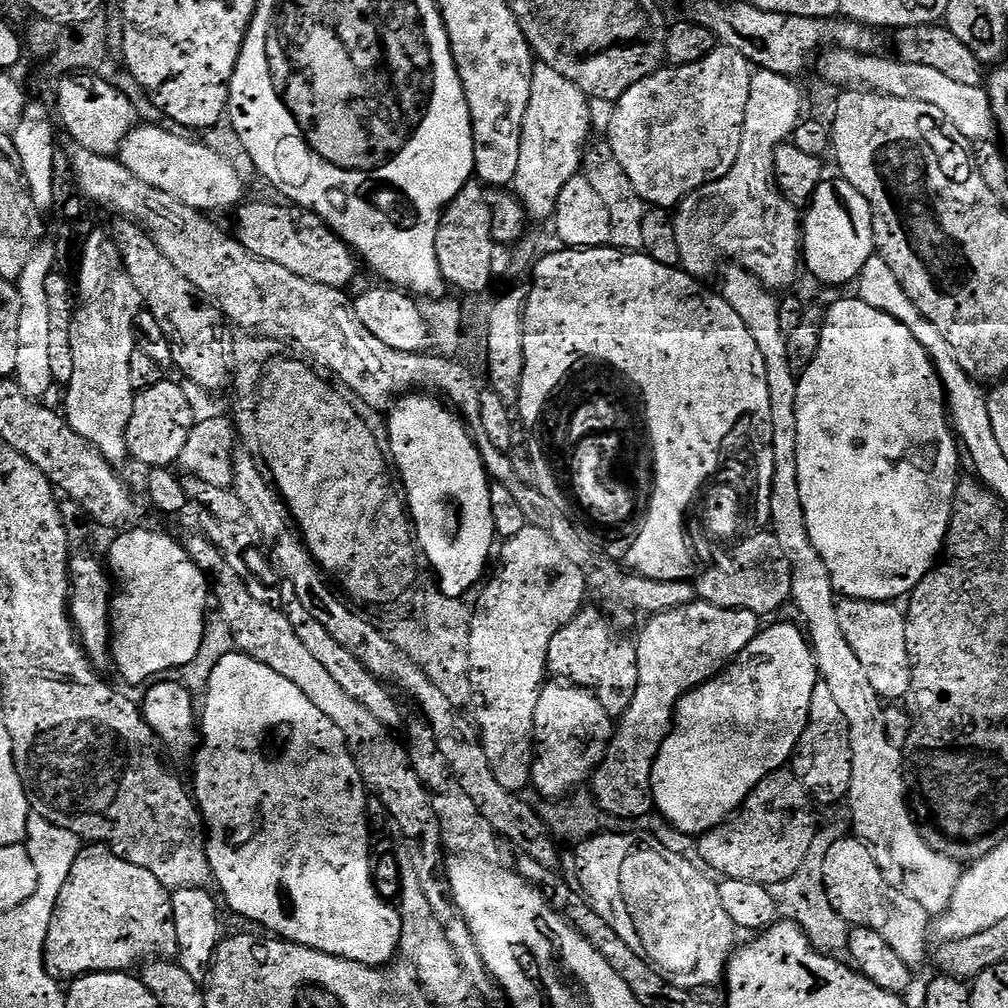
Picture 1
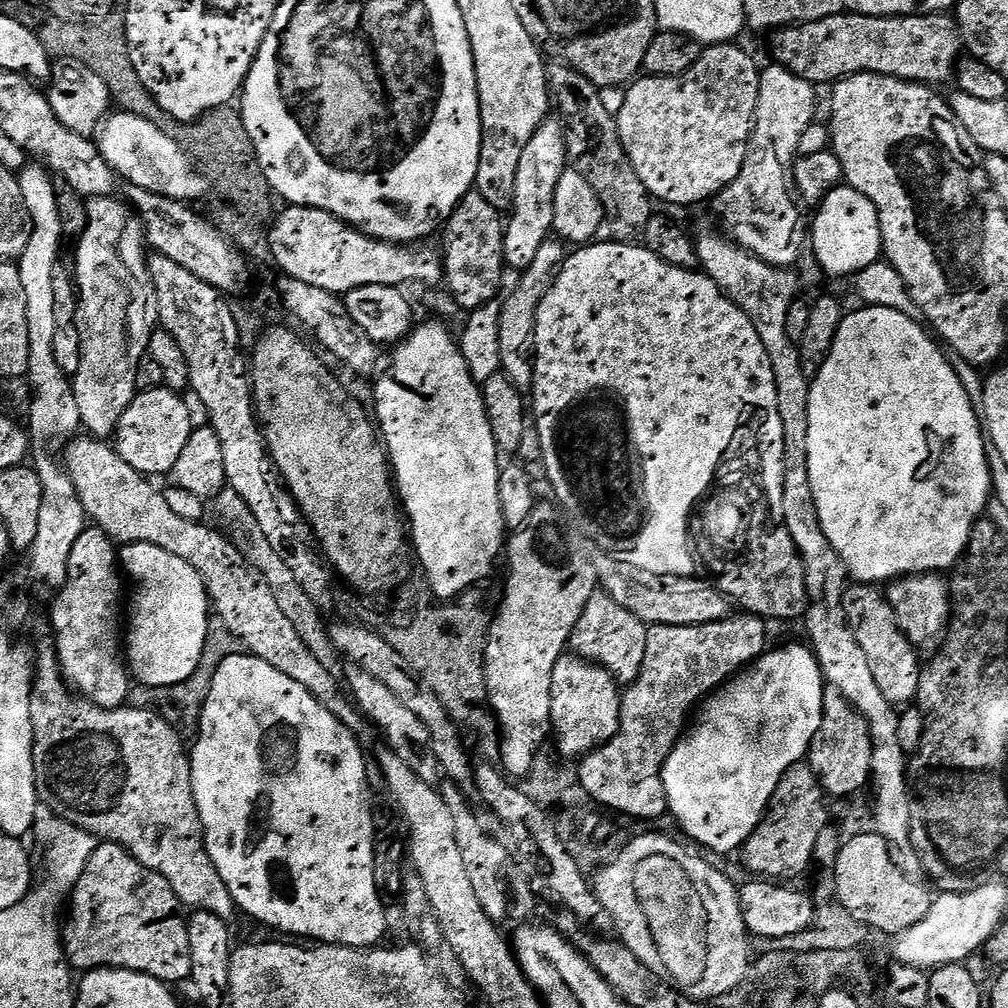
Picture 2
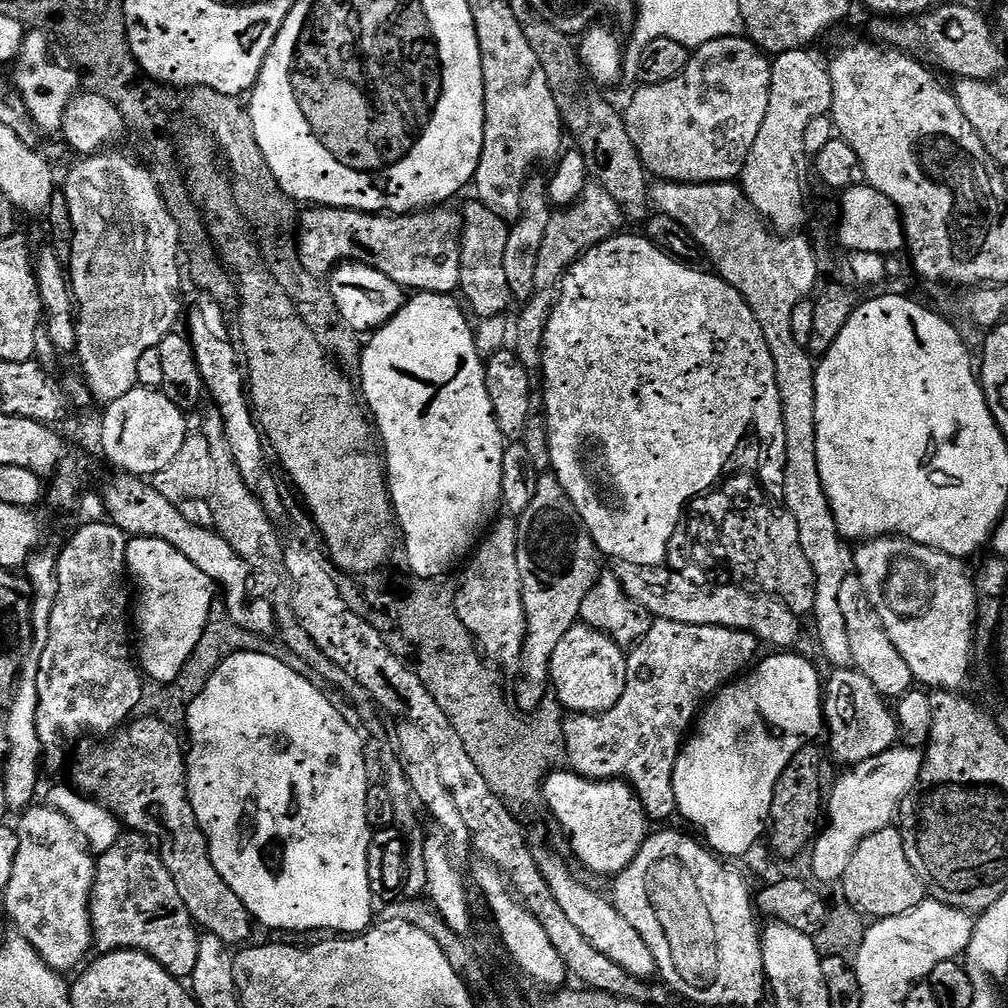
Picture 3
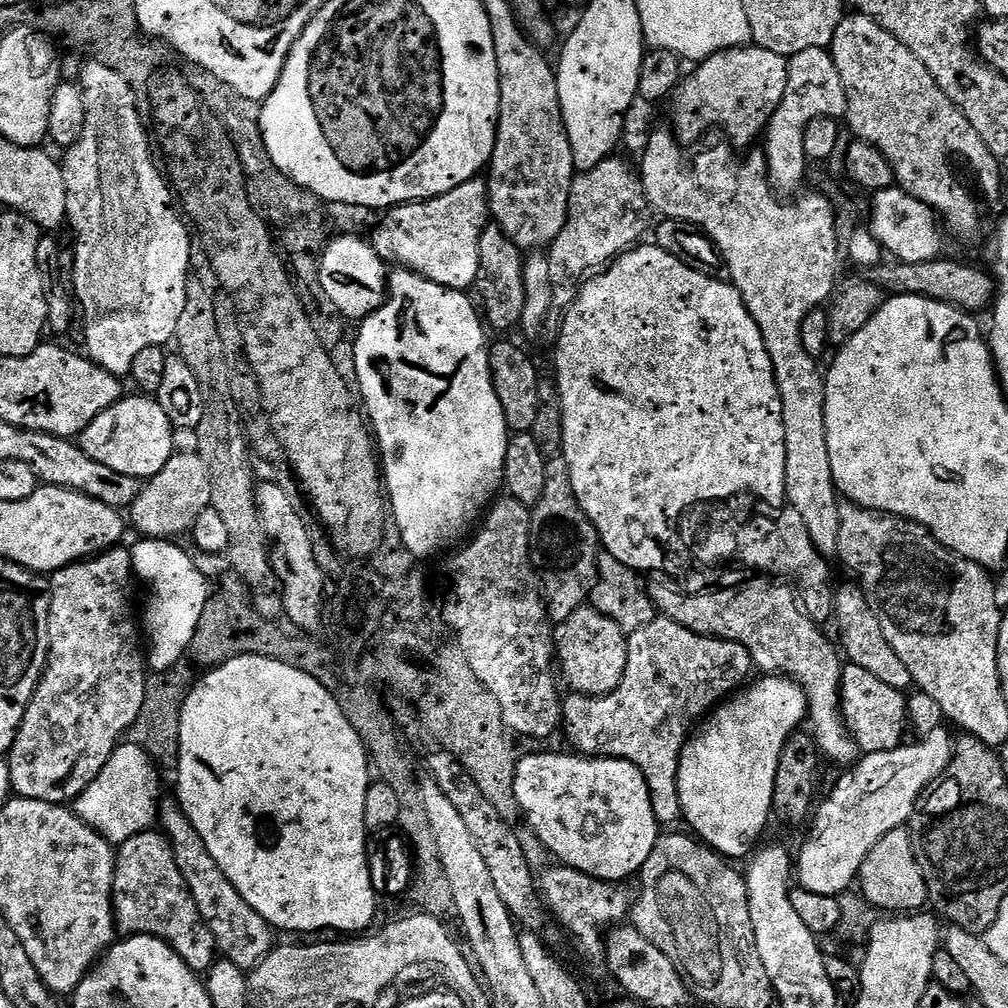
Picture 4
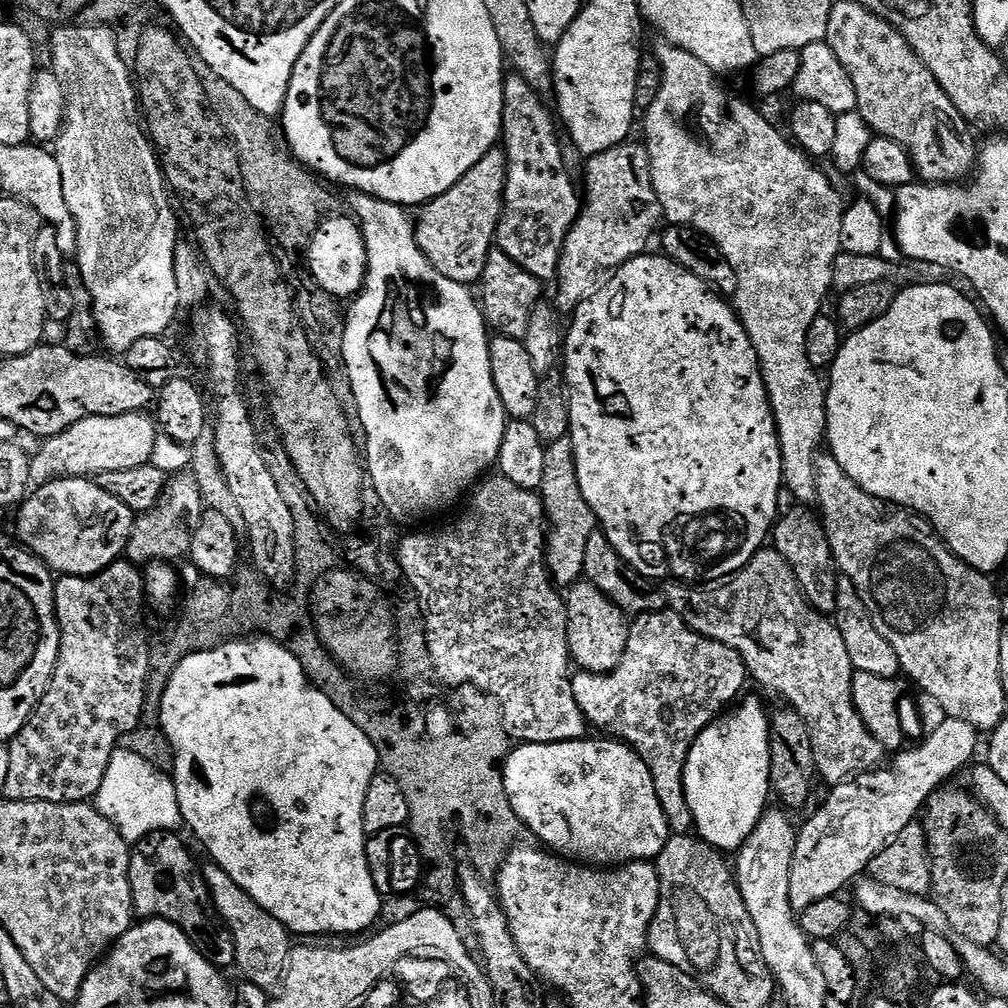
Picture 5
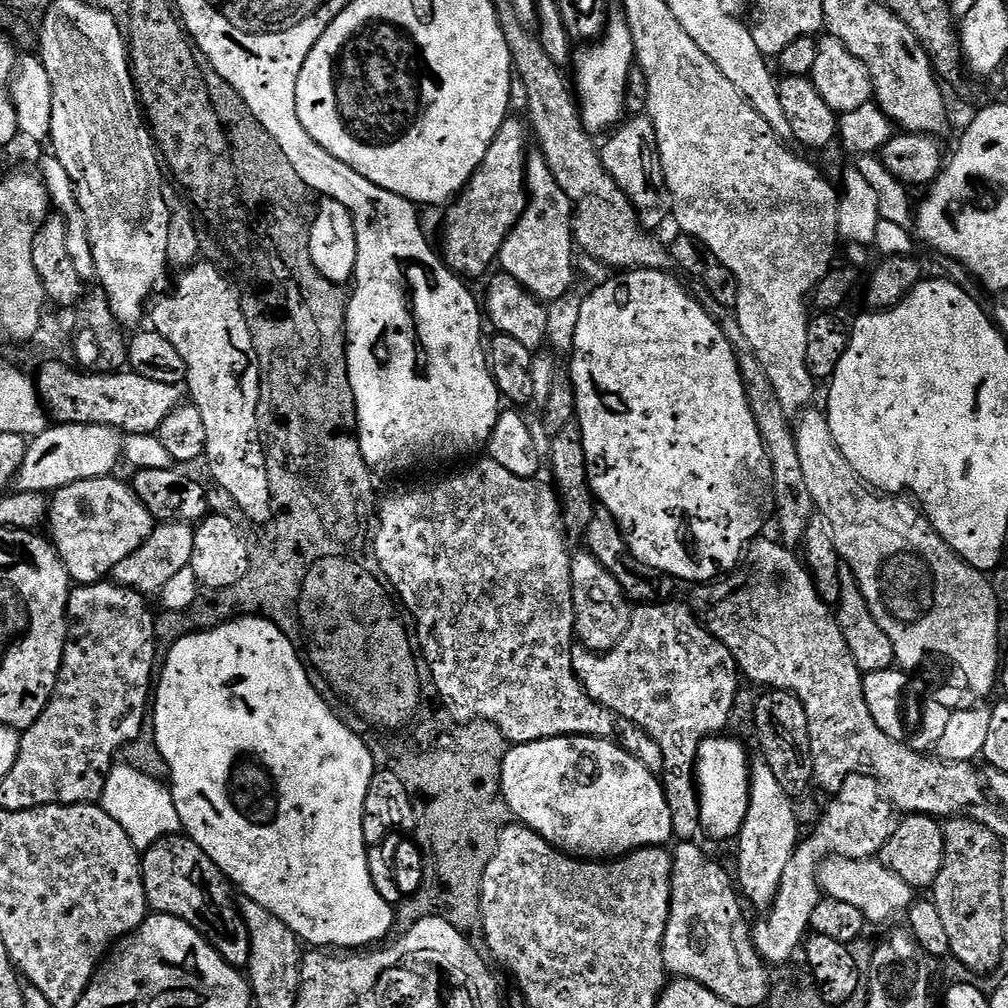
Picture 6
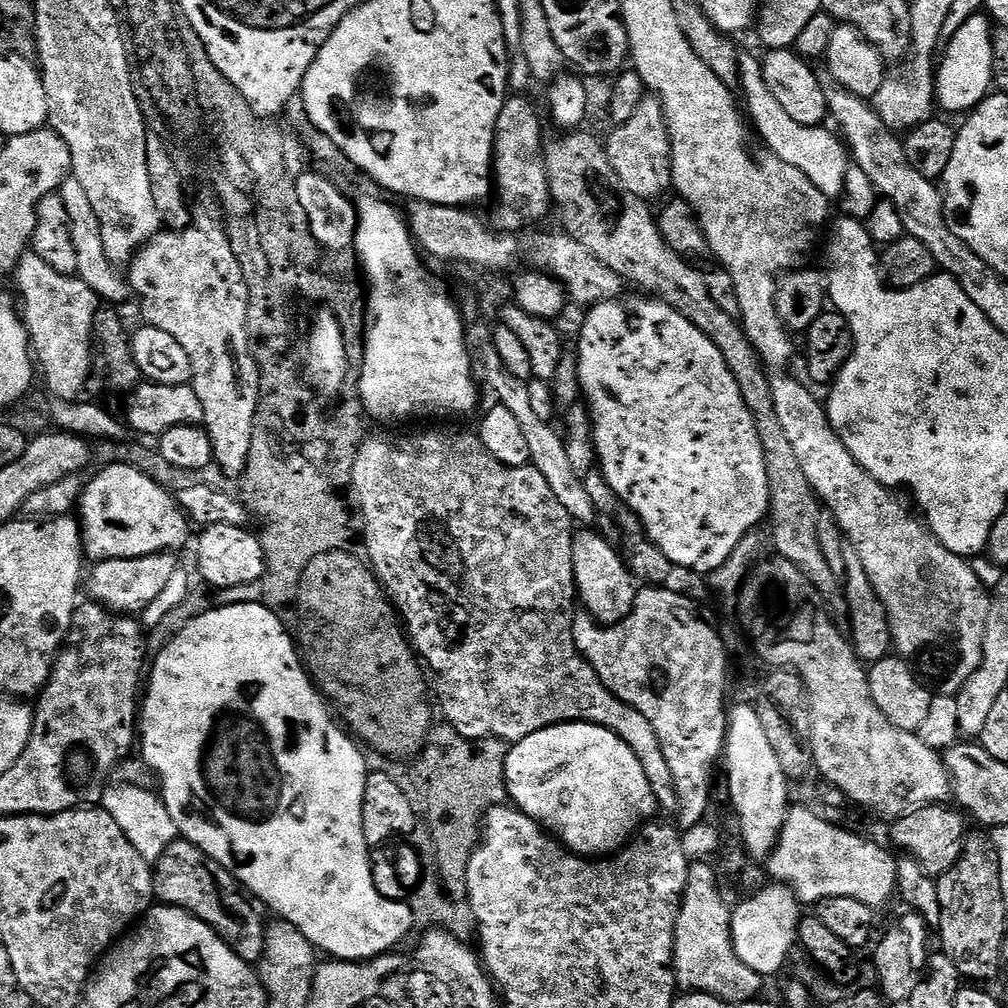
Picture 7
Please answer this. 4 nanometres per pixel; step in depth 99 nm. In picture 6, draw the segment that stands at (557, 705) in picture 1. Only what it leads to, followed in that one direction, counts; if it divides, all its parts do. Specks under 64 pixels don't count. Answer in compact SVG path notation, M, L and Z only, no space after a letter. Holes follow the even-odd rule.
M587 550L572 556L572 593L579 643L598 653L609 652L618 646L618 642L622 642L627 634L634 608L614 574Z

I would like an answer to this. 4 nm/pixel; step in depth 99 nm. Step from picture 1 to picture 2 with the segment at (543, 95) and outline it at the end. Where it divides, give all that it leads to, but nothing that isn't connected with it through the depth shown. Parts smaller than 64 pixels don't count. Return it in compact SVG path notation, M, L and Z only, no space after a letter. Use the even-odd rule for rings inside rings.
M549 118L542 126L538 126L534 138L530 138L530 142L526 142L526 150L522 150L522 158L518 161L518 178L514 178L514 198L510 209L512 217L507 217L504 229L504 263L509 269L528 268L530 262L534 262L534 254L538 254L542 242L549 239L554 222L554 190L558 190L558 178L562 178L562 174L568 167L564 125L560 123L559 119Z

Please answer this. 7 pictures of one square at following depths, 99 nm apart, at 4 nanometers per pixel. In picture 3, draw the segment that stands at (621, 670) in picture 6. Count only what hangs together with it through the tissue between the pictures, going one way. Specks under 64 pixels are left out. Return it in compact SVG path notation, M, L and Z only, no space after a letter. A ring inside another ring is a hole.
M653 619L650 630L627 653L626 690L622 690L622 698L618 698L616 705L599 714L572 714L565 719L567 767L587 780L624 781L640 799L649 821L675 817L678 809L672 785L674 766L686 733L693 727L705 701L725 684L735 681L757 659L756 648L758 641L751 632Z

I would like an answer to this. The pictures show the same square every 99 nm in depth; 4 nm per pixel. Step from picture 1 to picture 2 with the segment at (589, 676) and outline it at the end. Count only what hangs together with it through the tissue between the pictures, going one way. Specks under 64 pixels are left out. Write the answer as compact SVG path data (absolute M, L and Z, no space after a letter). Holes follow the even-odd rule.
M597 590L586 602L586 610L582 610L582 618L572 627L570 648L582 660L587 660L601 668L616 681L617 685L633 684L642 670L642 662L646 658L646 638L649 625L643 624L630 610L618 606L614 598L603 590Z

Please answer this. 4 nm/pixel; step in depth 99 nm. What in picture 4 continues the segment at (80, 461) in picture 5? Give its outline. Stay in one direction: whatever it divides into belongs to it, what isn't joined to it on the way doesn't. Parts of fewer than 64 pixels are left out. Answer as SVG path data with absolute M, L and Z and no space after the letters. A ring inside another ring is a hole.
M125 395L114 406L110 406L78 437L80 449L94 462L110 466L110 470L119 470L141 478L151 478L166 466L174 451L174 429L166 410L151 395Z

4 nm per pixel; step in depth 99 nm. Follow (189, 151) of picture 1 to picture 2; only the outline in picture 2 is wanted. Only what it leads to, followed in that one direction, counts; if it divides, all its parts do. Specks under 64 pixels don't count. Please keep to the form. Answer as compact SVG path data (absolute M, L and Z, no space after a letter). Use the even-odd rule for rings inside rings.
M121 110L113 111L98 129L98 143L102 158L106 158L106 162L121 181L129 180L127 183L131 187L150 190L159 196L181 202L196 202L192 200L200 200L210 192L207 177L196 167L188 152L173 138L168 138L158 126L154 126L154 122L146 122L146 118L138 118Z

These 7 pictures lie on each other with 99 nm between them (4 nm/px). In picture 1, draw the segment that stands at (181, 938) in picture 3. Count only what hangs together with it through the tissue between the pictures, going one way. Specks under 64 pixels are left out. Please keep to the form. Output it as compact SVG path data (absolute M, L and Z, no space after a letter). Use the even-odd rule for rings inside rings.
M89 843L81 847L78 858L74 858L74 866L70 866L70 878L66 878L66 886L62 886L62 894L58 894L58 902L54 906L54 918L50 918L50 930L46 934L46 946L44 947L44 962L57 977L79 978L88 976L91 972L128 972L137 964L153 960L175 961L180 954L178 946L178 930L174 930L174 910L172 909L172 892L150 874L150 870L142 870L142 866L134 866L134 862L126 862L118 854L114 854L111 848Z

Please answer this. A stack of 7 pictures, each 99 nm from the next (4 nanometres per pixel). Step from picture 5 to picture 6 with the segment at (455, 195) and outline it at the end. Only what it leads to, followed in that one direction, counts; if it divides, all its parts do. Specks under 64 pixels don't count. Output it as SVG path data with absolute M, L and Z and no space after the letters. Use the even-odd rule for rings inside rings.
M515 118L504 120L502 126L498 126L498 134L494 134L494 142L490 146L490 150L486 150L486 158L482 158L480 168L473 174L470 183L447 205L449 208L448 213L444 216L442 259L453 272L461 277L480 276L491 264L493 267L502 250L502 242L522 218L524 207L527 204L524 171L530 151L528 138L530 142L530 128L523 119L521 121L515 120Z

